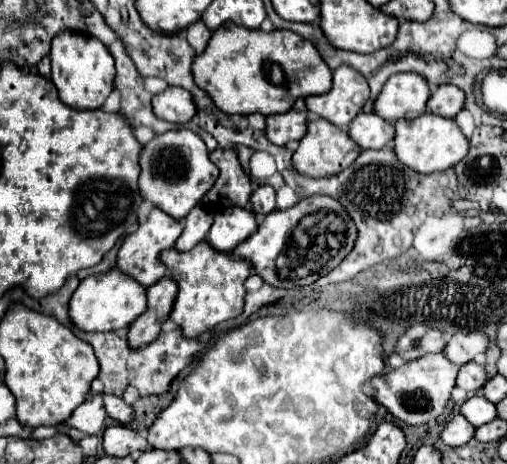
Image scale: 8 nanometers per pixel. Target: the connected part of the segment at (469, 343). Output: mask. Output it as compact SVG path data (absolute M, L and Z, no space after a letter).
M473 331L473 333L457 333L457 335L453 335L449 339L449 343L443 349L443 353L453 363L465 365L465 363L473 361L475 355L485 353L487 347L489 347L489 337L485 333L479 333L479 331Z

